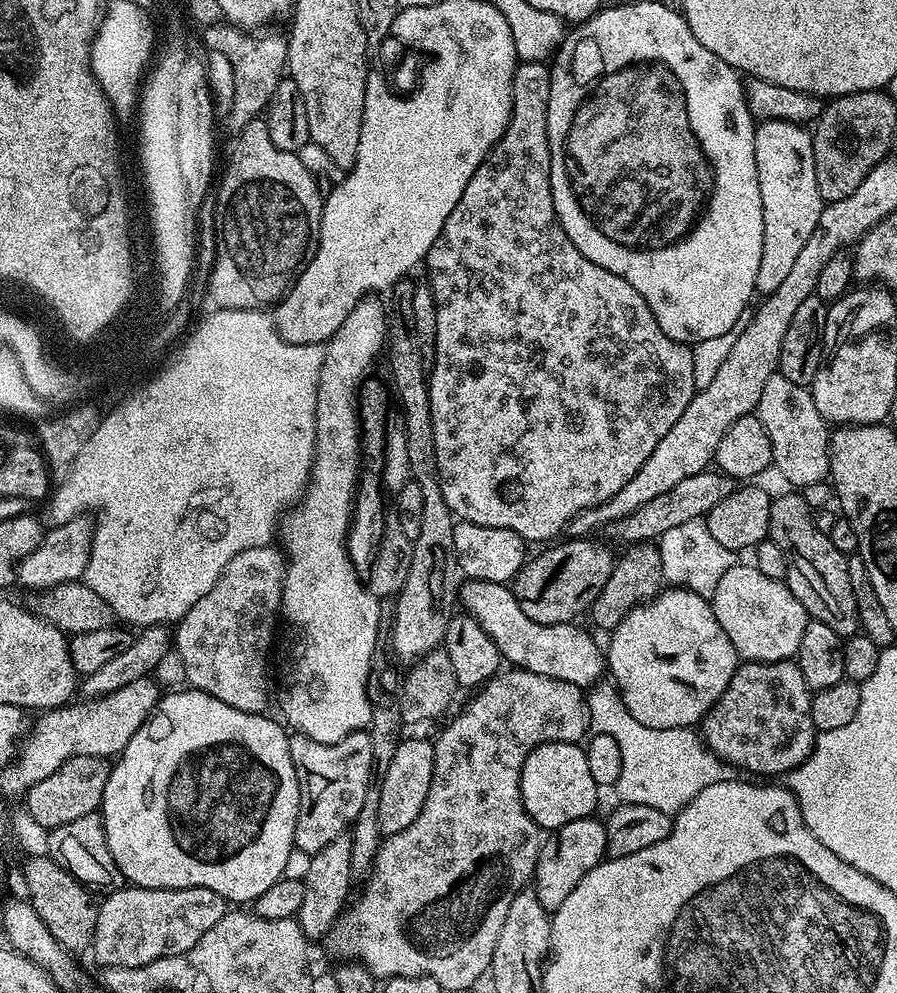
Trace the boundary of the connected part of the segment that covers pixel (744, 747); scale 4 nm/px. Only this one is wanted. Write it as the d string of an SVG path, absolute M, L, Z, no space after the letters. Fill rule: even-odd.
M795 659L741 663L722 698L700 721L699 735L712 753L733 769L753 772L756 778L783 777L802 766L814 750L813 695Z

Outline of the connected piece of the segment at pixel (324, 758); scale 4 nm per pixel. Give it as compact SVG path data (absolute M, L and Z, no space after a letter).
M367 731L355 732L342 742L323 744L314 738L292 734L288 737L290 762L294 762L300 783L300 809L294 826L294 848L297 853L311 854L341 839L358 818L365 801L370 778L370 738Z

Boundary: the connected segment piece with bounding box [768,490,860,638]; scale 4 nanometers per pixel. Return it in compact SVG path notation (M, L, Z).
M784 490L773 499L770 506L768 539L786 554L788 575L786 583L794 598L802 602L811 619L830 626L841 638L852 637L860 632L858 602L854 602L854 586L850 586L848 556L830 542L826 532L818 530L814 510L806 504L801 493Z

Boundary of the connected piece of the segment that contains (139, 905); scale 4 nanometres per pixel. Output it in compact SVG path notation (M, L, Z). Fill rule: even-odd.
M121 886L109 891L105 896L108 897L104 901L102 899L99 901L96 910L96 929L90 945L90 952L96 955L97 965L105 968L110 966L146 966L146 962L154 962L163 956L182 954L186 950L190 950L190 946L194 946L194 942L198 942L198 938L202 938L202 934L206 934L206 930L210 930L210 926L214 926L214 922L218 922L226 911L226 901L218 894L214 894L214 890L206 890L205 888L138 888L135 886Z

